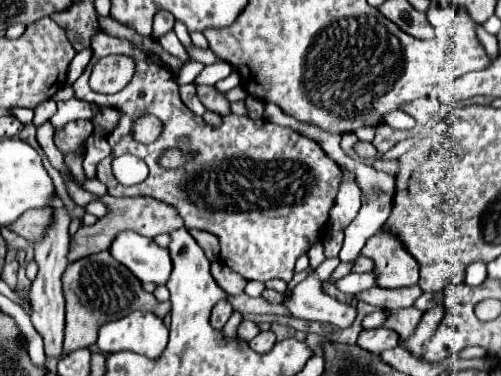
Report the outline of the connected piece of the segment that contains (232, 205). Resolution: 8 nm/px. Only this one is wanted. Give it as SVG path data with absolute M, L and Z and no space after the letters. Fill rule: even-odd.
M99 30L91 38L91 52L93 52L91 62L87 64L87 68L79 76L79 80L73 84L73 90L79 100L93 102L99 108L113 108L113 110L121 112L119 124L107 136L109 146L111 146L111 156L97 164L97 178L107 186L109 196L157 198L157 200L177 208L177 212L183 218L187 228L199 228L199 230L215 234L219 238L219 246L221 246L219 260L225 266L229 266L233 272L241 274L245 280L267 282L267 280L279 278L279 280L291 282L291 278L295 274L295 260L299 258L299 252L309 250L315 242L321 240L321 234L325 232L325 226L329 220L329 210L335 204L335 196L337 196L339 182L341 182L341 170L337 168L337 164L323 152L323 148L315 140L311 140L307 136L299 136L299 134L291 132L289 128L277 126L267 120L251 120L247 116L227 114L227 116L223 116L223 122L219 128L209 126L201 116L193 114L181 102L175 74L159 64L153 64L153 60L143 50L139 50L135 44L131 44L129 40L113 38L113 36L105 34L103 30ZM109 54L125 54L125 56L133 58L135 74L133 74L133 80L121 92L117 92L113 96L103 96L103 94L93 92L89 88L87 80L89 80L89 72L95 66L95 62ZM145 114L155 114L165 124L163 136L153 144L139 144L131 136L133 120L137 116L145 116ZM179 136L187 136L189 144L177 144ZM171 148L177 148L189 156L183 164L183 170L165 170L159 164L159 158L163 156L163 152L171 150ZM121 154L133 154L149 166L149 176L145 182L135 184L135 186L121 186L115 180L115 176L111 172L111 160Z

